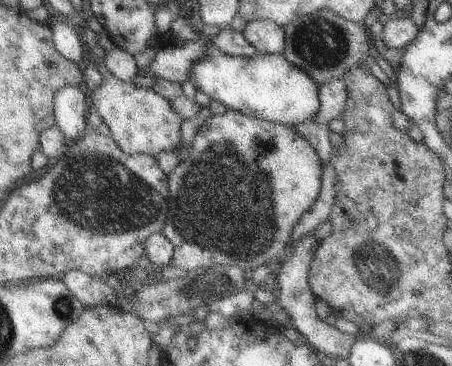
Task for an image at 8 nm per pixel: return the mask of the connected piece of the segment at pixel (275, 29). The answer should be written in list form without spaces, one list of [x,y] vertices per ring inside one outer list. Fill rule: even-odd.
[[[270,19],[250,21],[242,34],[259,54],[282,54],[286,46],[284,27]]]

